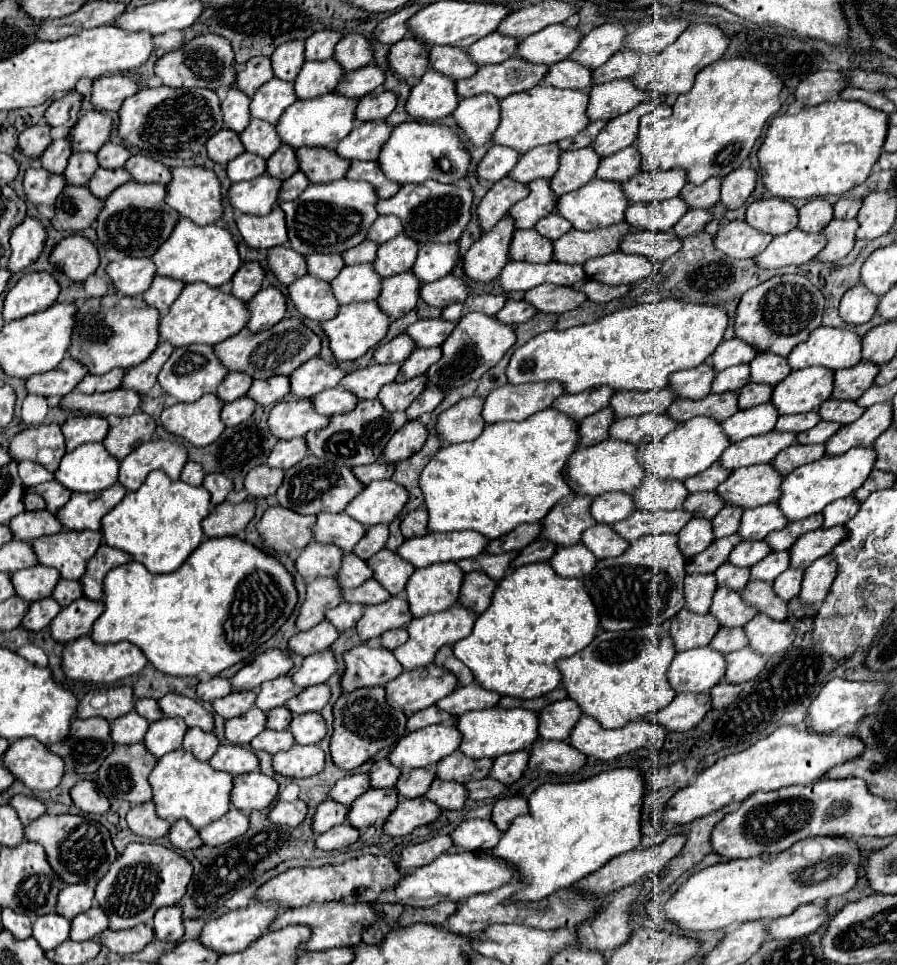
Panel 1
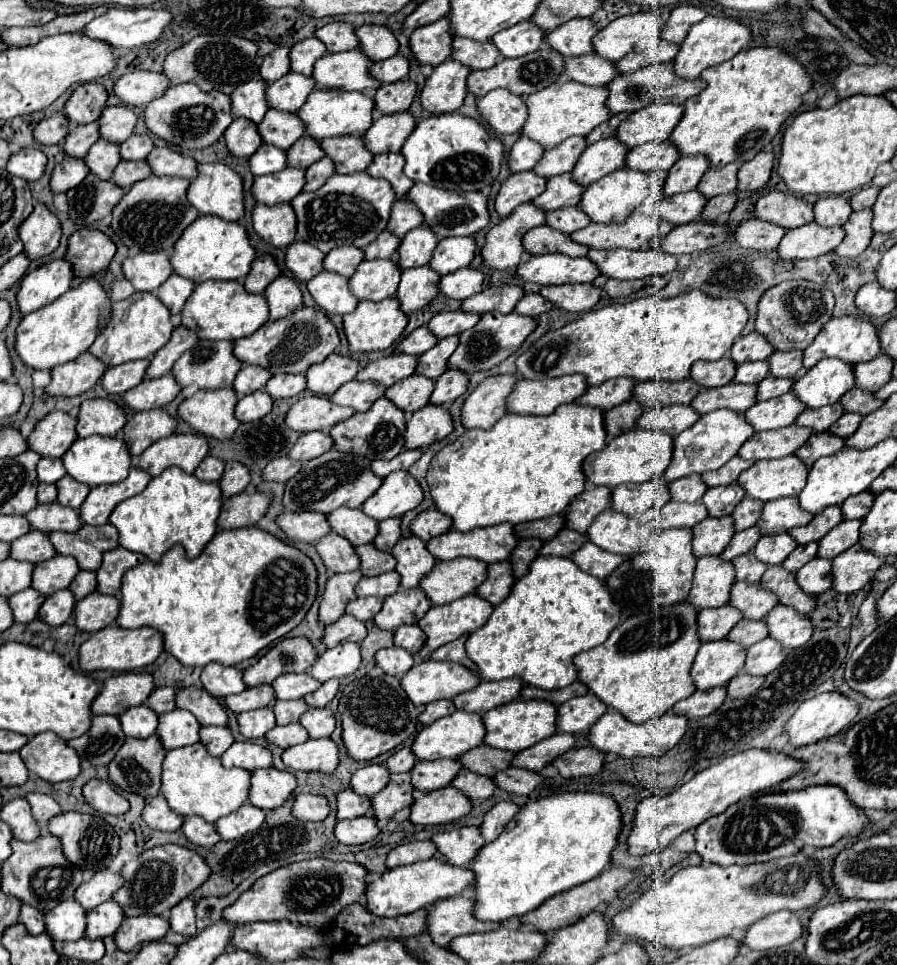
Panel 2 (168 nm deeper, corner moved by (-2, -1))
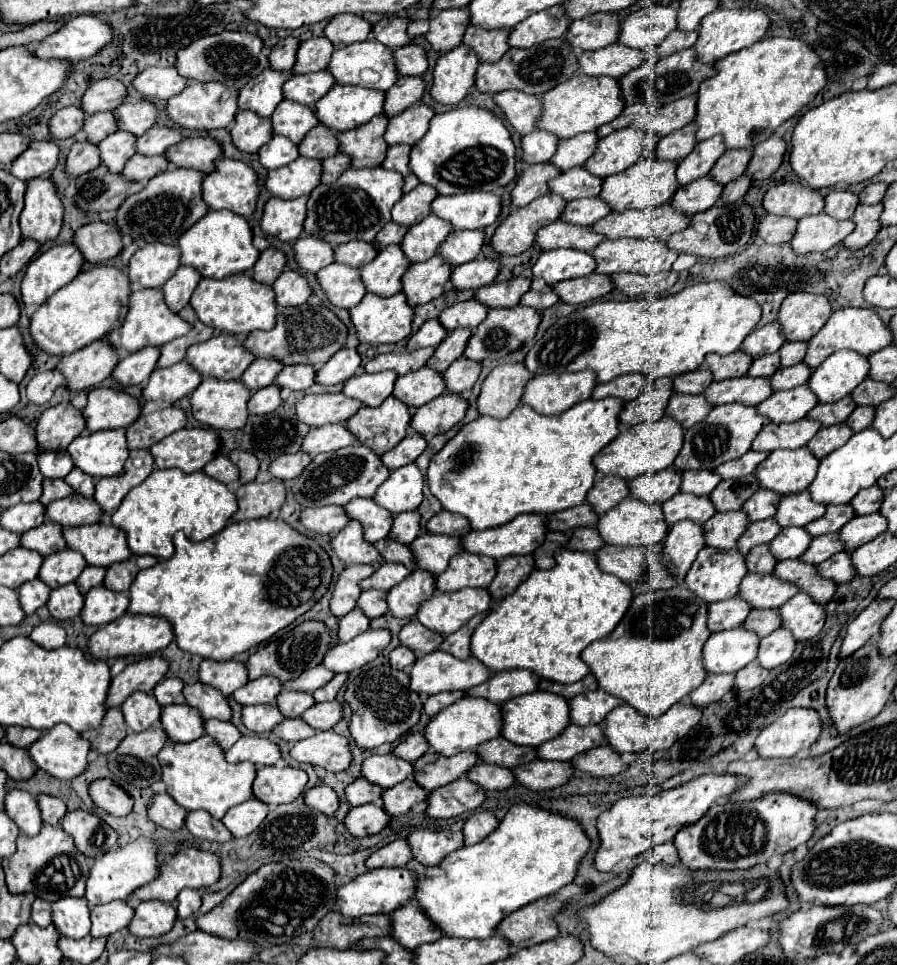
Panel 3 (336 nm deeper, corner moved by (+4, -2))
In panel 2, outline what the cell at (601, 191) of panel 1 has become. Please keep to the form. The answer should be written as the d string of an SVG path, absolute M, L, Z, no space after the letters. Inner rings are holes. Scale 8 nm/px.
M618 169L584 189L580 197L580 209L588 215L588 219L592 219L592 223L622 223L646 199L654 181L662 185L662 177L656 177L654 173Z

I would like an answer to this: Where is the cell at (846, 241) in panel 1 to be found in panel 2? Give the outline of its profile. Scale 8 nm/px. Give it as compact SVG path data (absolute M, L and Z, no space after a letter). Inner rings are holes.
M862 209L862 211L856 211L850 215L850 219L842 225L842 229L846 231L846 237L836 247L836 253L840 257L858 257L868 247L868 243L872 239L870 221L872 221L870 209Z

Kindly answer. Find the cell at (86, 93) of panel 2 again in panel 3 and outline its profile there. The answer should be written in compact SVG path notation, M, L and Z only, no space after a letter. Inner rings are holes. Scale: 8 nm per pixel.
M100 80L94 82L82 100L82 108L86 114L94 114L94 112L106 112L106 110L116 110L124 98L128 96L126 86L120 80Z

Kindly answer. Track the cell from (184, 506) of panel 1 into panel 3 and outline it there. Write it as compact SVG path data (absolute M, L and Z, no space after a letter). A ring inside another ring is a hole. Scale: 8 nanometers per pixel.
M156 468L140 486L132 488L118 510L112 514L112 524L126 532L128 546L134 554L150 554L170 558L174 554L172 536L184 530L190 540L206 540L228 526L238 510L236 494L226 484L210 478L204 472L186 474L178 468Z

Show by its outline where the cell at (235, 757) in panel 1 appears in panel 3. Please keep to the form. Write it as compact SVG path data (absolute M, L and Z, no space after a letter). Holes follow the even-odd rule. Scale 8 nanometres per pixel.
M242 736L230 750L226 750L228 762L250 760L256 766L272 766L280 756L280 746L264 736Z

